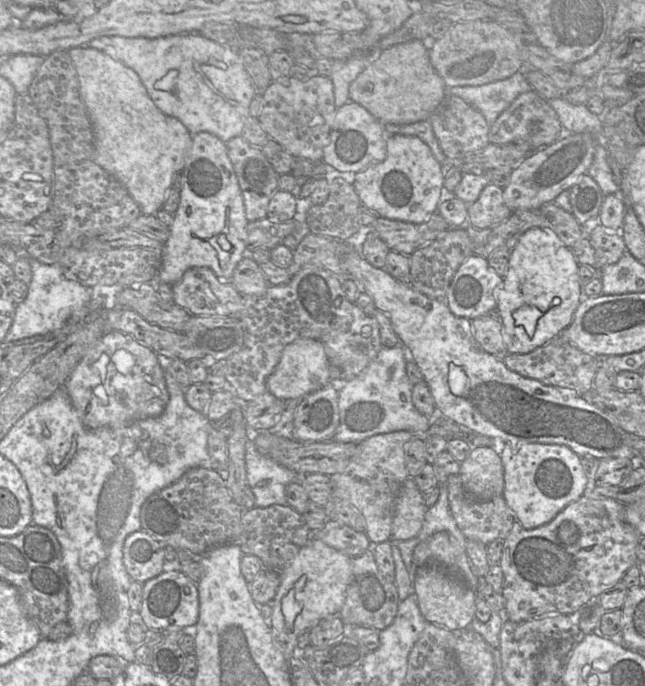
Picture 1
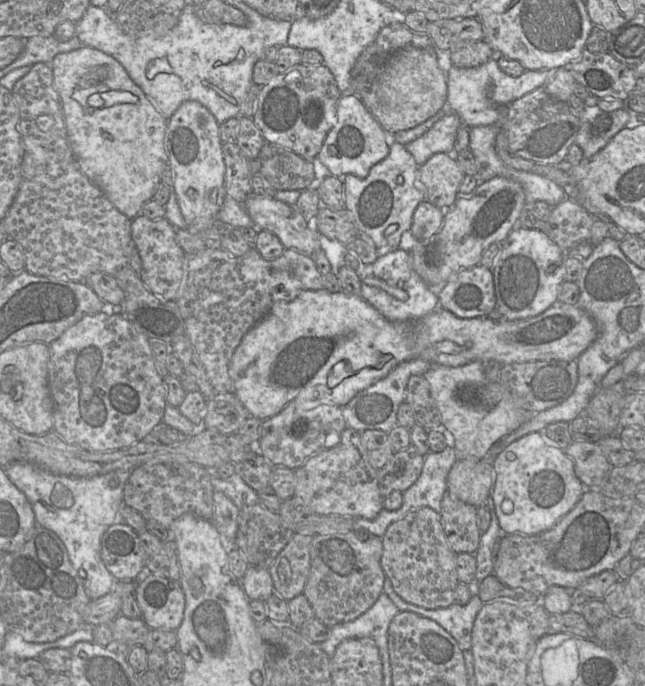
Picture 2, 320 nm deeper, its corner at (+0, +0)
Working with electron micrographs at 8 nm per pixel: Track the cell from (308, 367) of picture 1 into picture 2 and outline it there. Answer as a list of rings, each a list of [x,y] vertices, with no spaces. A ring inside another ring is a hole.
[[[326,289],[317,291],[305,290],[301,291],[292,301],[276,302],[270,311],[245,334],[232,356],[229,366],[229,375],[234,385],[233,393],[249,411],[250,417],[265,420],[283,412],[288,407],[295,407],[295,409],[303,410],[310,410],[321,404],[343,407],[360,391],[384,378],[398,364],[407,360],[422,359],[431,364],[439,364],[449,367],[463,366],[476,360],[481,362],[496,361],[502,365],[545,360],[571,361],[577,360],[578,357],[594,342],[596,337],[596,324],[584,310],[576,305],[561,304],[558,302],[543,313],[524,320],[506,320],[504,322],[497,322],[489,319],[489,317],[476,317],[469,319],[459,318],[450,311],[438,307],[438,309],[417,321],[391,322],[361,296],[350,295],[343,291],[332,293]]]

